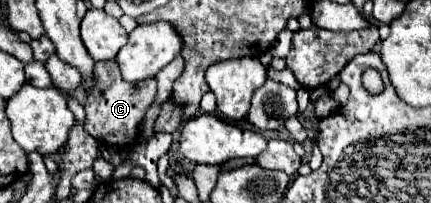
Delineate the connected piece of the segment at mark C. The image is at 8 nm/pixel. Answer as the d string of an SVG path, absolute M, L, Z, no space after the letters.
M116 60L96 62L94 76L96 76L96 88L86 96L86 106L84 106L86 108L84 130L90 136L94 136L100 144L126 148L140 134L140 124L144 120L144 114L156 96L156 80L152 78L138 84L130 84L122 80Z

